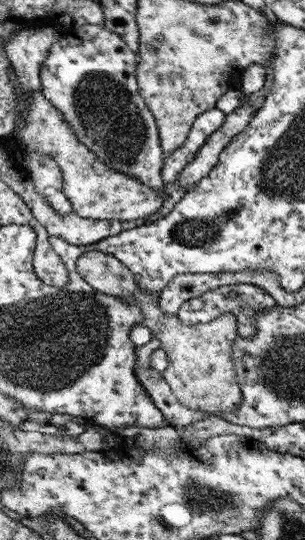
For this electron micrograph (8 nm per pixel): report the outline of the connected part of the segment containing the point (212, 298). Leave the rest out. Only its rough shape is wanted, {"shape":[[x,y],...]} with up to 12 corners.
{"shape":[[218,286],[186,301],[184,325],[236,318],[238,334],[257,335],[254,312],[277,306],[264,288]]}

